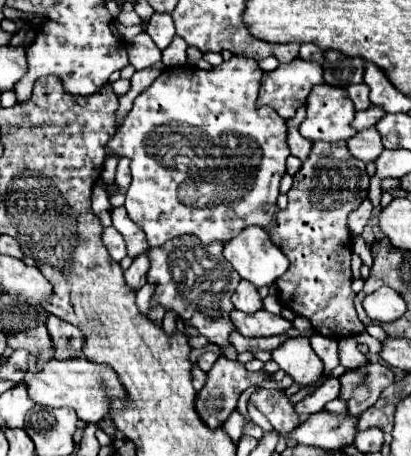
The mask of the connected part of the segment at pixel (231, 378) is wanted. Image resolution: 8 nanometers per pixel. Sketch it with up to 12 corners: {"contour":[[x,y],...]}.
{"contour":[[219,356],[195,402],[209,428],[223,426],[263,372]]}

